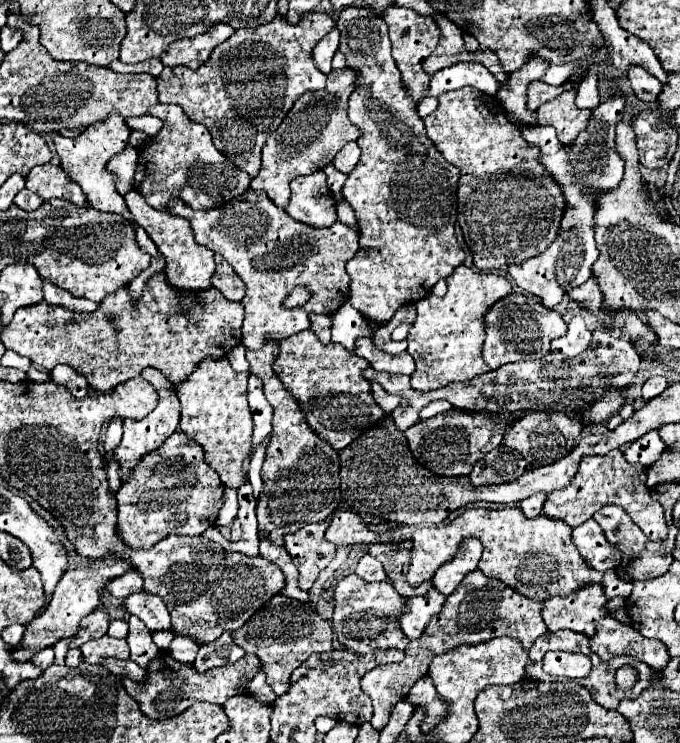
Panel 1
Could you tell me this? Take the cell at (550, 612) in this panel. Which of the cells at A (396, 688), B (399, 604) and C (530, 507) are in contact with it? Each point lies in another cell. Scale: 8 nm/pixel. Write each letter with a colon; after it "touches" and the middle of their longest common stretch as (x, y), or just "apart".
A: touches (542, 617)
B: apart
C: apart

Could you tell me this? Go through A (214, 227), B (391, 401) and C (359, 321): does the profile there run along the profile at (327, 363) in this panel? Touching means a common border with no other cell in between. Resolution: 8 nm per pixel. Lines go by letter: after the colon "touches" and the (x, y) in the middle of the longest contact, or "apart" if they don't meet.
A: touches (294, 334)
B: touches (376, 401)
C: touches (342, 346)

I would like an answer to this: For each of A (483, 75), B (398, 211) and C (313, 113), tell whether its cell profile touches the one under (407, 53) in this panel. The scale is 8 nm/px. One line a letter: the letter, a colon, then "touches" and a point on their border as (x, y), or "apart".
A: touches (428, 85)
B: touches (396, 63)
C: apart

